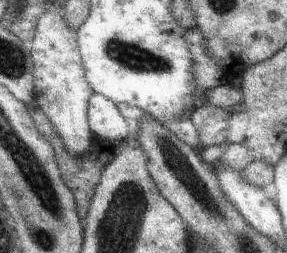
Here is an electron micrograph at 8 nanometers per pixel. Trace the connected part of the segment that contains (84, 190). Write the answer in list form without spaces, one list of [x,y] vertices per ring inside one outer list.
[[[30,100],[30,102],[26,102],[25,105],[26,110],[28,110],[28,114],[30,114],[30,118],[32,118],[34,122],[34,126],[36,126],[36,130],[38,130],[38,132],[40,132],[40,134],[42,134],[42,136],[50,142],[50,146],[53,148],[55,160],[64,184],[72,191],[73,197],[75,198],[77,215],[79,216],[79,219],[84,222],[86,220],[86,215],[88,214],[88,207],[92,202],[92,198],[94,198],[95,188],[98,184],[100,174],[102,174],[102,170],[104,170],[104,166],[108,166],[108,164],[112,162],[115,148],[120,148],[120,144],[122,144],[125,140],[118,140],[118,142],[106,142],[104,140],[100,140],[100,138],[96,138],[96,136],[92,136],[94,140],[92,140],[93,145],[91,146],[91,152],[84,154],[82,158],[74,158],[74,156],[70,156],[70,154],[68,154],[68,150],[64,148],[64,142],[62,142],[60,134],[54,130],[54,126],[52,126],[52,122],[46,118],[46,114],[38,108],[36,100]]]

